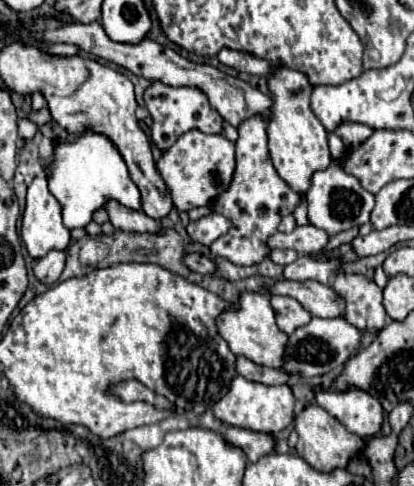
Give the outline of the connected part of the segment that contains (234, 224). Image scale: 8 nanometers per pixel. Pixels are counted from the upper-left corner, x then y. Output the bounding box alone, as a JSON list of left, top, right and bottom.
[211,116,299,266]

